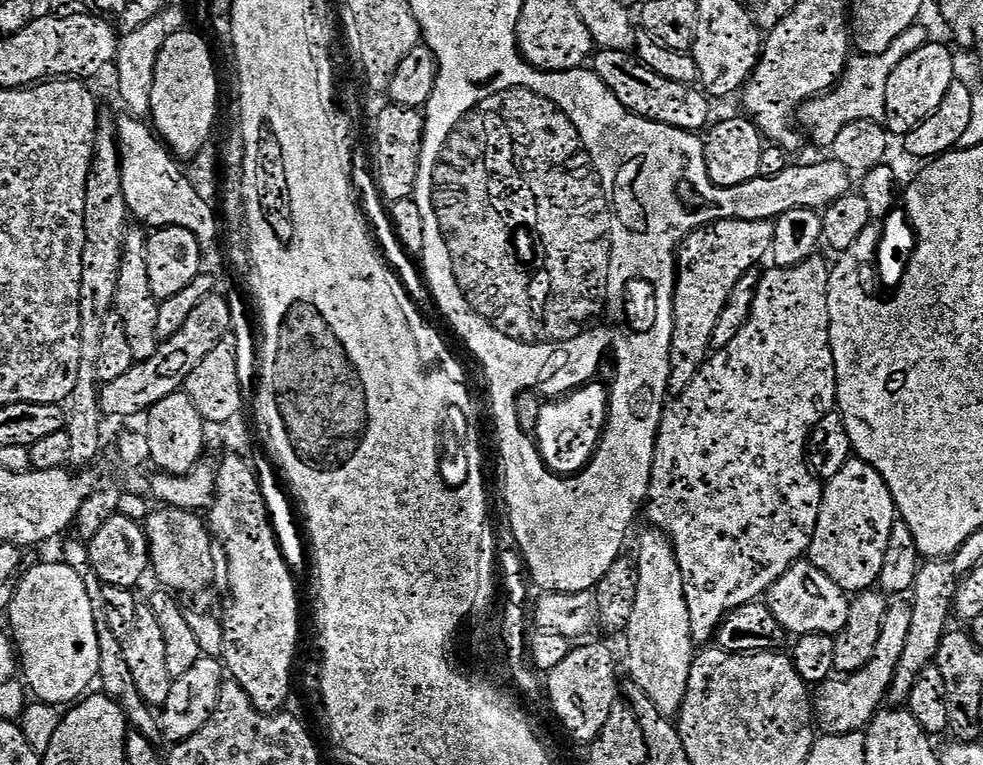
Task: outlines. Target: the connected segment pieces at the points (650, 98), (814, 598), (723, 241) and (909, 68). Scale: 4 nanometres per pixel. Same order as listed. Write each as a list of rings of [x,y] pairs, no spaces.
[[[609,48],[597,51],[591,57],[590,68],[607,86],[610,94],[614,94],[614,98],[618,98],[618,102],[622,102],[622,106],[626,106],[626,110],[635,116],[693,134],[703,133],[709,127],[708,115],[712,108],[708,105],[709,97],[699,87],[654,74],[654,70],[636,59],[631,51],[619,52]]]
[[[801,558],[786,570],[774,582],[774,586],[766,593],[766,603],[768,609],[778,618],[781,628],[785,633],[799,638],[809,636],[815,632],[821,632],[824,636],[835,637],[837,632],[841,632],[848,617],[848,605],[850,603],[849,593],[843,592],[841,588],[818,566],[814,566],[807,559]]]
[[[715,220],[688,233],[682,241],[676,261],[676,289],[672,292],[672,341],[670,342],[671,379],[677,385],[689,384],[706,363],[712,348],[712,334],[718,314],[726,306],[738,278],[753,271],[760,259],[772,250],[774,223],[770,220]]]
[[[929,42],[923,44],[914,54],[906,54],[902,62],[894,66],[894,70],[886,78],[886,106],[883,125],[893,137],[903,138],[914,126],[918,126],[942,103],[946,98],[946,90],[958,79],[956,60],[952,52],[944,44]]]

